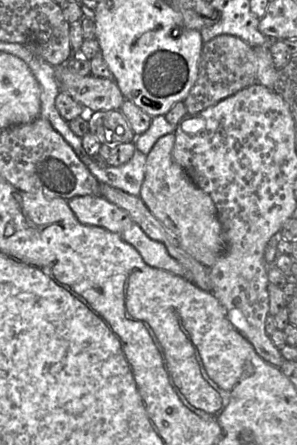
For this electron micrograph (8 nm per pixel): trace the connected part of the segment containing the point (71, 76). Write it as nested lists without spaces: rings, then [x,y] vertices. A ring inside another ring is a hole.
[[[70,63],[54,67],[59,90],[70,95],[86,111],[120,110],[125,98],[115,80],[95,77],[91,74],[80,76]]]

